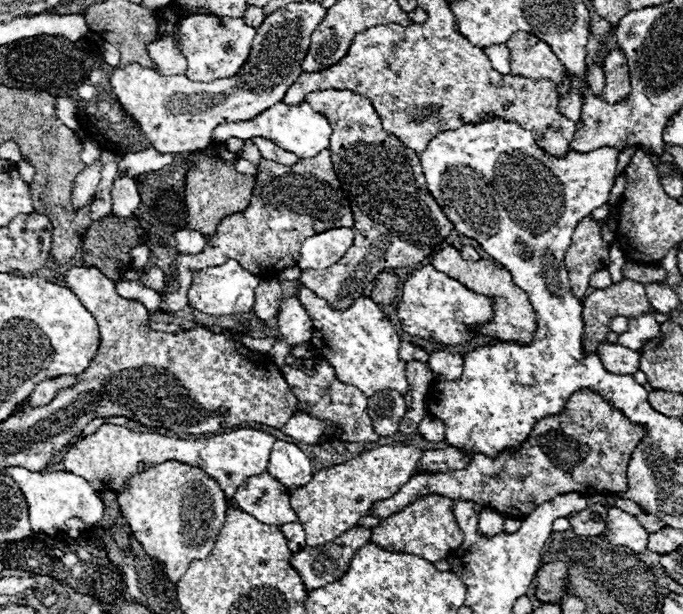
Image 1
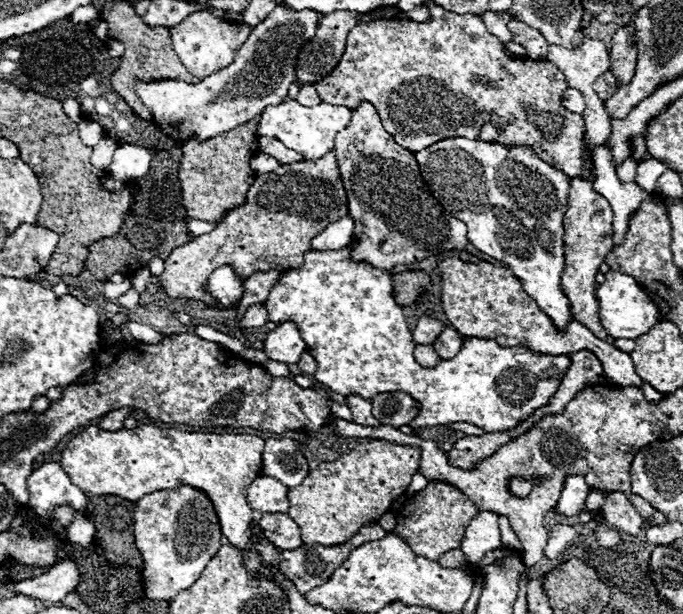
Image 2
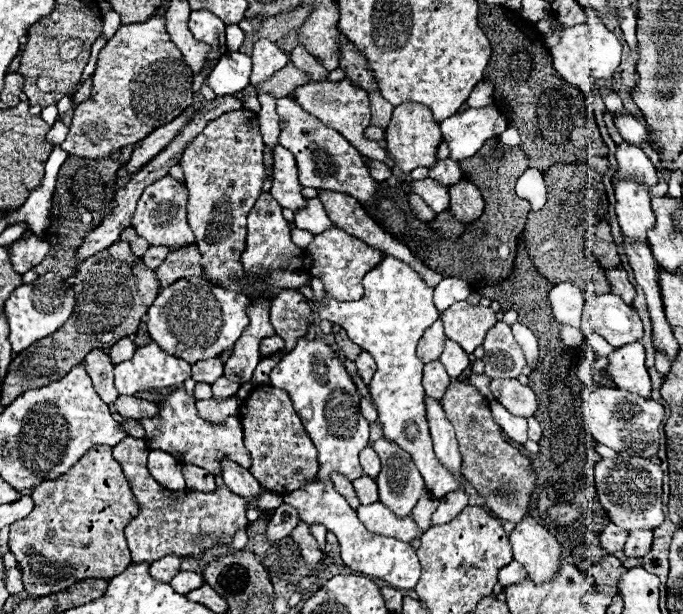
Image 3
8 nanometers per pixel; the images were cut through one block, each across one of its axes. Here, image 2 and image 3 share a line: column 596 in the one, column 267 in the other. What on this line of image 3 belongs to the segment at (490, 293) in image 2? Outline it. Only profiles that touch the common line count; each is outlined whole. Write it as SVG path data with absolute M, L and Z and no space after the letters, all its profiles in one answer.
M272 336L272 338L264 338L264 340L260 342L260 358L274 356L274 354L278 354L278 352L284 354L284 342L282 342L282 338Z

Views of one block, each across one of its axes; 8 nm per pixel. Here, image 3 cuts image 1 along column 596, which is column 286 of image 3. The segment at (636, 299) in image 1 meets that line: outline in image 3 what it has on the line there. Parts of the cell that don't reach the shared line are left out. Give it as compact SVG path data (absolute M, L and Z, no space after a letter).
M282 290L270 304L270 322L290 352L314 322L310 302L298 290Z

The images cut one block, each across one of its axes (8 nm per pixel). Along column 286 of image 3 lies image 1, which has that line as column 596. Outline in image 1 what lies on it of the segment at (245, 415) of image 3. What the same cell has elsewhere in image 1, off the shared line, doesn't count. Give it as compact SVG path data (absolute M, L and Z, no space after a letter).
M576 392L566 406L566 412L552 418L542 418L530 432L526 444L516 454L502 452L496 460L488 456L474 456L474 460L458 470L438 476L412 476L410 482L398 490L390 500L380 500L370 510L374 518L388 518L400 512L414 500L438 494L446 498L472 500L484 508L494 508L512 518L528 516L536 506L550 502L568 492L606 494L626 492L626 464L642 440L644 428L624 420L622 412L612 410L596 392Z

